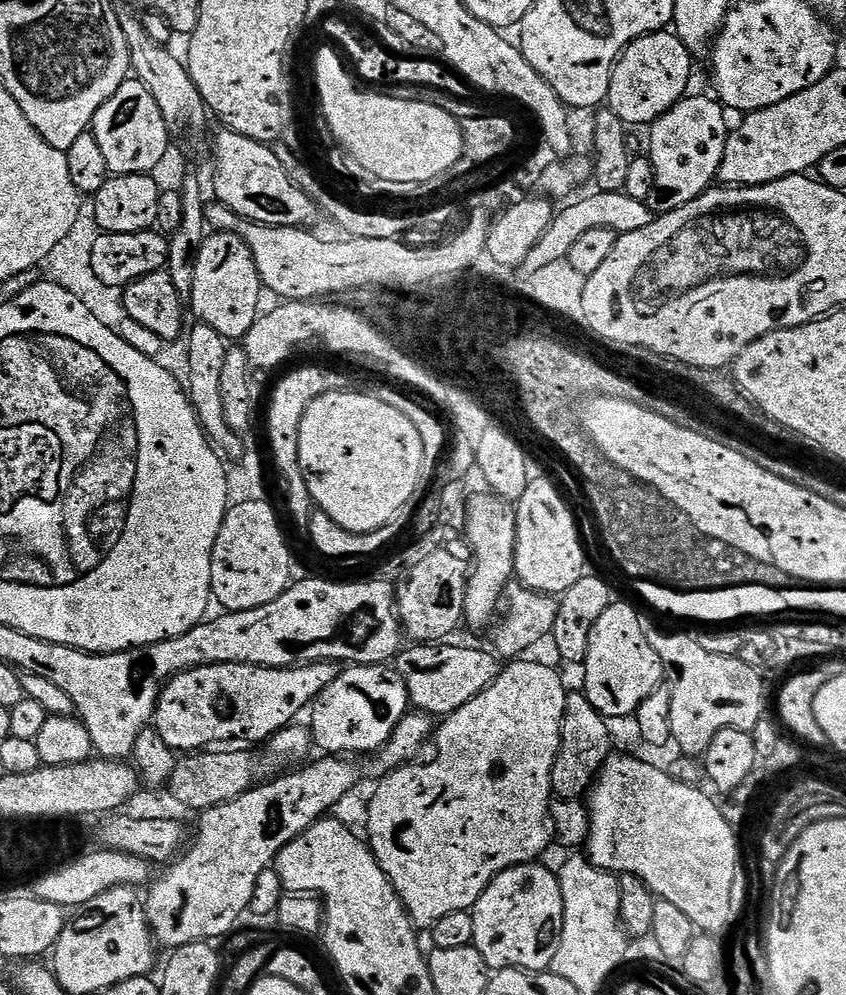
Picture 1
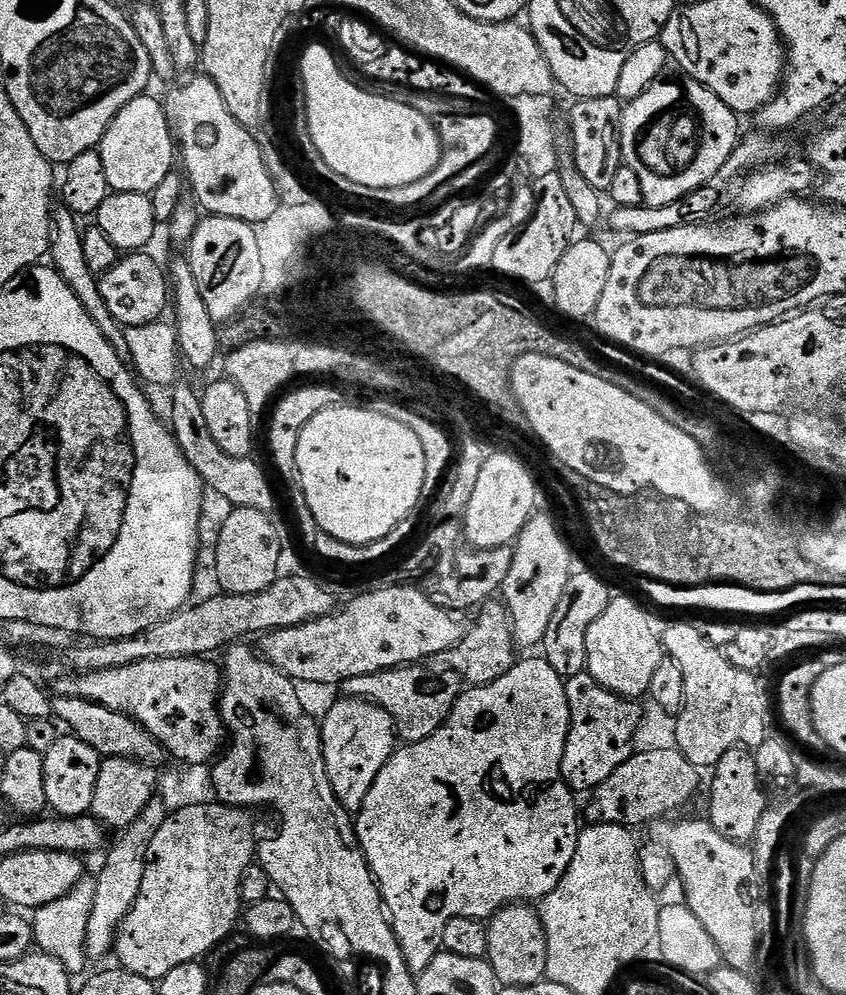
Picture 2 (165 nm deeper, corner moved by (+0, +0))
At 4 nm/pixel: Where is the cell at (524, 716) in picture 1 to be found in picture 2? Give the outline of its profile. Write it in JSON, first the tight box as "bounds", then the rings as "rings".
{"bounds":[354,659,582,974],"rings":[[[521,659],[510,671],[499,676],[494,682],[472,686],[461,691],[452,712],[445,718],[442,727],[434,730],[434,734],[430,734],[430,738],[422,738],[422,742],[405,743],[397,747],[386,762],[386,766],[382,766],[382,770],[374,778],[370,786],[370,794],[366,794],[366,802],[362,802],[359,812],[355,813],[354,823],[358,842],[362,846],[364,856],[368,859],[368,865],[377,884],[380,885],[380,897],[384,899],[392,929],[400,939],[402,954],[413,974],[424,972],[426,966],[430,966],[432,959],[442,951],[440,935],[442,930],[446,930],[446,922],[450,922],[450,918],[461,916],[487,921],[508,904],[543,900],[545,896],[551,894],[554,886],[558,886],[558,882],[562,882],[574,858],[574,850],[578,850],[578,838],[582,827],[580,821],[582,812],[581,809],[580,812],[576,809],[577,797],[567,782],[560,779],[562,754],[566,750],[566,738],[570,726],[570,706],[566,702],[565,683],[565,677],[558,675],[544,659]]]}

